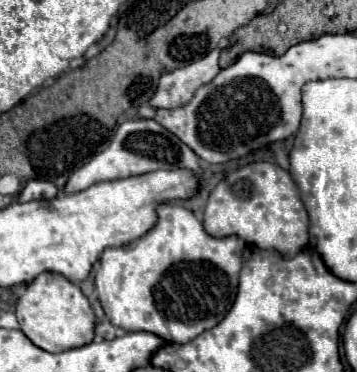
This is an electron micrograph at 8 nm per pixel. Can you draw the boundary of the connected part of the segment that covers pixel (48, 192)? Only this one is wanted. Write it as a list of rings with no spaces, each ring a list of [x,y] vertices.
[[[29,181],[23,191],[17,195],[17,201],[27,203],[33,199],[53,199],[57,195],[57,187],[49,181]]]

